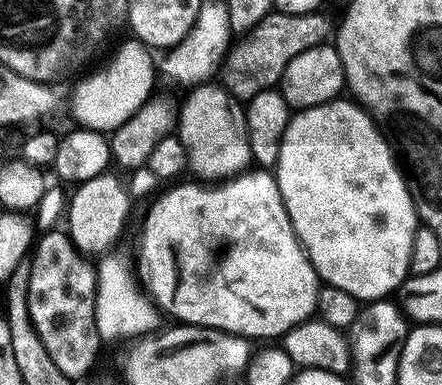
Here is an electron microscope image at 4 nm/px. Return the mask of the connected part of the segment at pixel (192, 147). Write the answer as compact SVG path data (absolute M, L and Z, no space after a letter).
M210 81L192 88L193 91L185 100L179 103L179 114L175 124L179 132L179 138L183 141L183 149L187 149L188 170L194 171L196 178L201 181L224 181L235 175L240 175L250 166L253 154L247 137L247 125L245 124L245 109L239 100L230 95L224 86Z

